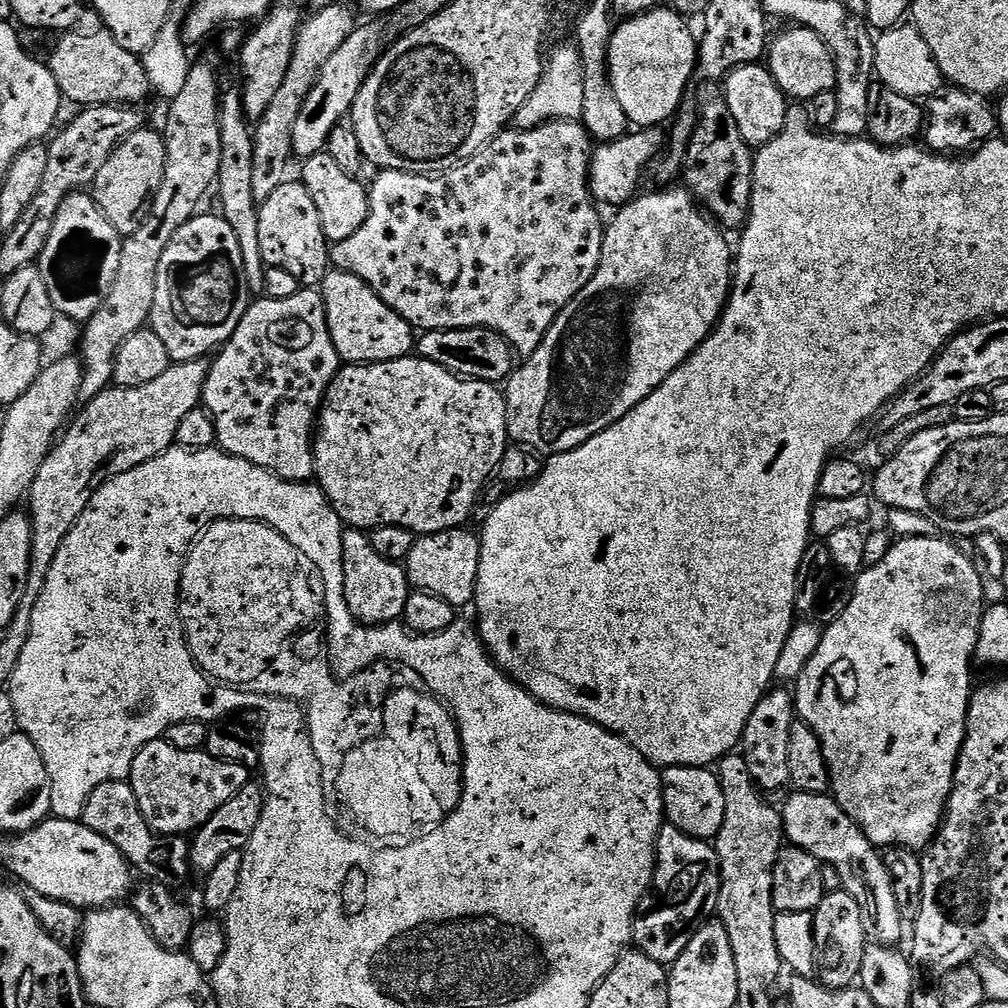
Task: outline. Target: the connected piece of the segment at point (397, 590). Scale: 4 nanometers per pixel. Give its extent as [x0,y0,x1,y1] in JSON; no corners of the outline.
[342,527,410,625]

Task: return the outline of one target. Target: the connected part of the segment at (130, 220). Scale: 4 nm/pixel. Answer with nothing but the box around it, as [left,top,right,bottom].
[90,126,166,237]

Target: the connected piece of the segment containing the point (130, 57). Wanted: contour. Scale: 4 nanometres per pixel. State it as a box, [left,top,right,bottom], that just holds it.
[48,28,151,107]

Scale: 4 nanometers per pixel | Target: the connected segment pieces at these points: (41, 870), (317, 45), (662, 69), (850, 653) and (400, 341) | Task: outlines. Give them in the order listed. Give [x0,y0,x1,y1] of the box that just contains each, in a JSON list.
[[8,818,134,910],[254,2,358,205],[608,6,698,129],[794,534,986,850],[322,271,414,362]]

